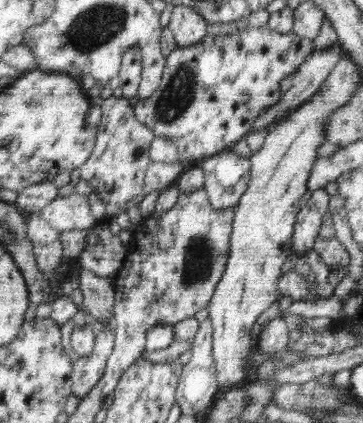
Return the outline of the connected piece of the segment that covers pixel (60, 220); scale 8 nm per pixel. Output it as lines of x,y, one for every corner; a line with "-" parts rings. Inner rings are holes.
74,192
71,195
56,197
39,213
59,232
69,229
90,229
97,219
92,215
87,200
86,195

